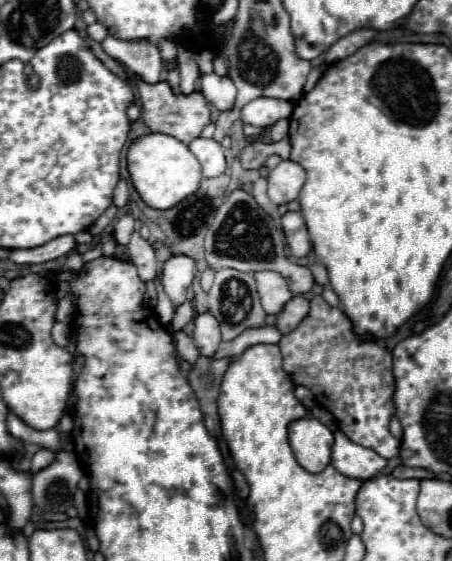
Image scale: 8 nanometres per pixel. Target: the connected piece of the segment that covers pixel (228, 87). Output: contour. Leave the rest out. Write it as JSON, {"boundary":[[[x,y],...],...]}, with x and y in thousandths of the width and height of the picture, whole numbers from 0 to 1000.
{"boundary":[[[471,128],[471,132],[445,135],[445,168],[480,196],[498,200],[498,196],[515,196],[524,160],[520,160],[520,150],[511,146],[511,139],[489,139]]]}

